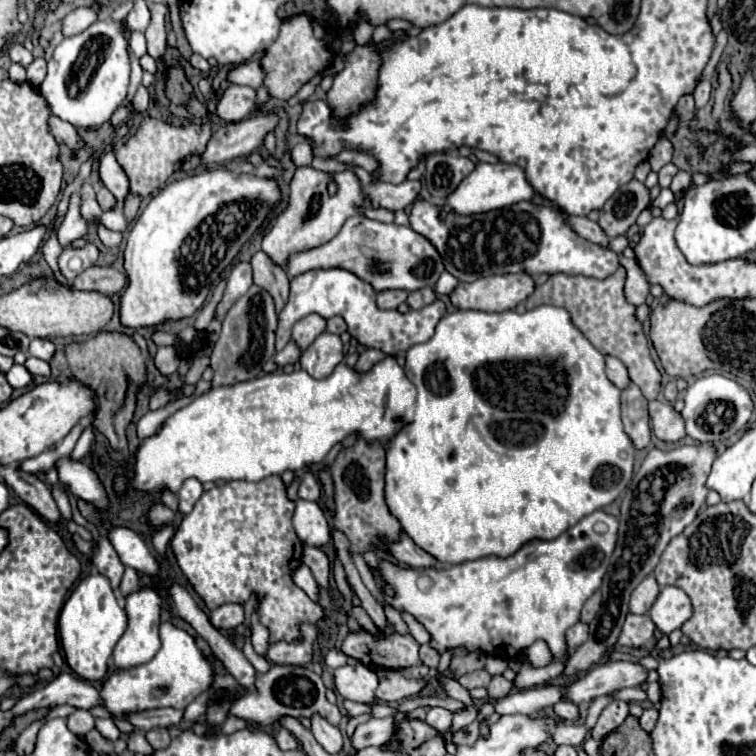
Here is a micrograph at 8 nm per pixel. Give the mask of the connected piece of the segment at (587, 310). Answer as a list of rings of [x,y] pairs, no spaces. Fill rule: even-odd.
[[[618,267],[616,273],[612,273],[606,279],[594,279],[594,277],[582,277],[582,275],[568,277],[568,275],[556,273],[556,275],[550,275],[544,285],[534,289],[534,293],[526,299],[526,309],[534,309],[540,305],[556,305],[566,309],[566,285],[568,285],[568,313],[572,315],[574,325],[600,353],[618,357],[626,365],[630,379],[640,387],[642,395],[648,401],[652,401],[660,393],[662,375],[650,357],[648,339],[644,335],[642,323],[636,319],[636,307],[630,305],[624,297],[624,281],[626,281],[624,267]],[[570,285],[582,285],[578,289],[578,295],[574,295],[574,287],[570,295]]]

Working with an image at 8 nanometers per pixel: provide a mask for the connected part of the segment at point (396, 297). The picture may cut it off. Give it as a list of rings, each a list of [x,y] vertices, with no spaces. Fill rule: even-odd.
[[[382,291],[378,293],[378,307],[380,309],[396,309],[400,303],[406,301],[406,291]]]

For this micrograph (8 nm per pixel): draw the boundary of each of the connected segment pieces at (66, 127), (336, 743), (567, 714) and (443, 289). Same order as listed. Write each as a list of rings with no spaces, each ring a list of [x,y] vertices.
[[[54,115],[50,117],[50,131],[58,139],[58,143],[68,145],[72,151],[78,151],[80,147],[84,147],[84,141],[80,139],[76,127],[70,123],[60,123],[60,119]]]
[[[314,715],[312,719],[312,735],[316,737],[316,741],[322,745],[322,749],[330,755],[338,755],[342,751],[344,739],[338,727],[326,723],[326,719],[322,719],[320,715]]]
[[[558,701],[556,705],[554,705],[554,711],[556,711],[556,715],[562,715],[564,719],[568,719],[568,721],[576,721],[578,719],[578,707],[574,705],[574,703],[570,703],[570,701]]]
[[[444,271],[436,283],[436,293],[438,295],[450,295],[454,291],[454,287],[458,285],[458,279],[454,275],[450,275],[448,271]]]

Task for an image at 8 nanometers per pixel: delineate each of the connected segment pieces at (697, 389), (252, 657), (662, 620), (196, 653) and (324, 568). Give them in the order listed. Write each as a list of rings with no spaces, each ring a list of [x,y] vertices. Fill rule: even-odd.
[[[704,371],[700,375],[694,375],[694,377],[688,377],[685,379],[688,382],[688,389],[684,391],[684,409],[682,409],[682,419],[686,423],[686,433],[700,441],[700,443],[716,443],[716,441],[724,441],[724,439],[730,439],[732,435],[736,435],[738,431],[744,429],[744,425],[748,423],[750,415],[752,415],[752,409],[754,409],[754,403],[752,403],[752,397],[748,393],[748,389],[744,389],[740,383],[732,381],[724,375],[712,375],[712,371]],[[716,401],[726,401],[726,403],[732,403],[734,407],[734,419],[732,423],[728,425],[726,431],[722,433],[714,433],[710,429],[710,425],[706,423],[706,407],[710,403],[716,403]]]
[[[246,637],[244,645],[242,647],[242,651],[246,656],[246,659],[254,665],[254,669],[258,671],[258,673],[266,673],[268,669],[270,669],[270,663],[266,661],[266,657],[262,657],[262,655],[258,655],[254,649],[252,649],[252,643],[250,637]]]
[[[662,587],[648,615],[660,633],[670,635],[674,629],[680,629],[686,619],[690,619],[690,599],[686,599],[686,593],[678,587]]]
[[[170,621],[160,623],[160,641],[162,647],[144,665],[138,665],[134,669],[122,669],[116,671],[102,689],[102,699],[106,699],[108,713],[122,715],[122,711],[146,711],[146,709],[158,709],[158,707],[174,707],[182,709],[186,703],[192,703],[202,691],[212,687],[214,673],[210,663],[204,659],[202,651],[196,647],[196,641],[192,635],[188,635],[184,629],[174,627]]]
[[[304,547],[304,555],[302,555],[302,563],[310,567],[314,579],[318,585],[328,587],[328,573],[330,573],[330,565],[328,565],[328,557],[316,549],[316,547]]]

